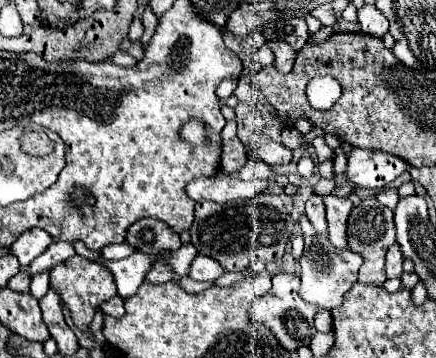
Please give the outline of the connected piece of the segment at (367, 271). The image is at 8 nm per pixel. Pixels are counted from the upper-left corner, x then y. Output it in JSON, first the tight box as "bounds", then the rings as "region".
{"bounds":[348,196,396,286],"region":[[[374,196],[362,200],[360,206],[352,208],[350,218],[348,218],[348,246],[352,248],[352,252],[358,252],[364,258],[364,264],[358,276],[360,284],[376,284],[376,286],[384,284],[386,280],[384,254],[394,242],[396,242],[396,230],[394,230],[394,214],[390,208],[378,204]]]}

